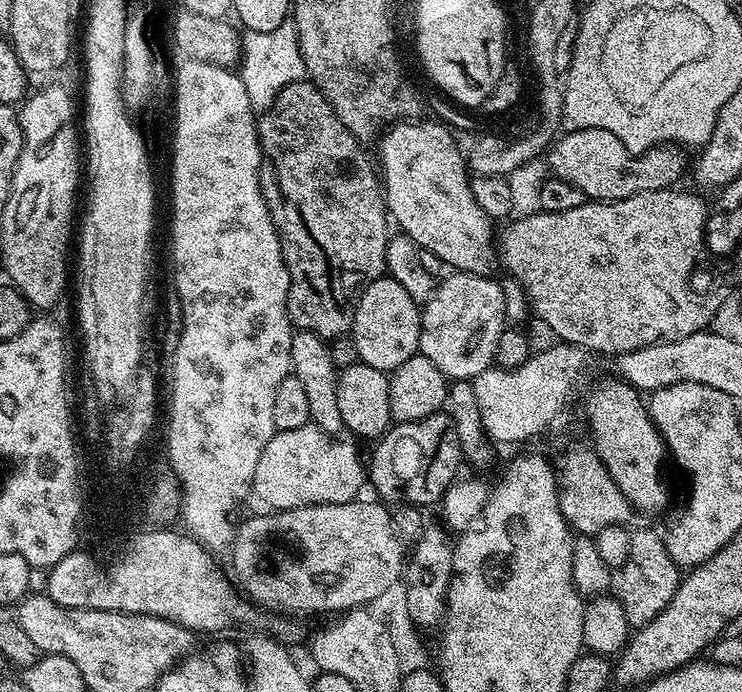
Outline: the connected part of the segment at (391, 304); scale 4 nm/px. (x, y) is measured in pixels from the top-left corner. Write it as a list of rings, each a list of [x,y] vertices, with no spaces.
[[[385,274],[368,284],[355,310],[350,335],[354,346],[358,346],[359,363],[390,374],[402,366],[406,358],[419,353],[421,305],[416,304],[414,298],[410,298],[410,294],[406,294],[406,290],[402,290],[402,286],[398,286],[391,276]]]

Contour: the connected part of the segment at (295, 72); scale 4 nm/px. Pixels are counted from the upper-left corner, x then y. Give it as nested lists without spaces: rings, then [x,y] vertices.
[[[286,19],[275,30],[250,31],[245,29],[241,35],[241,63],[238,68],[238,75],[243,80],[246,94],[249,95],[252,111],[257,114],[268,112],[282,89],[293,84],[294,81],[305,79],[307,75],[305,63],[302,60],[301,47],[298,46],[296,24],[291,19]]]

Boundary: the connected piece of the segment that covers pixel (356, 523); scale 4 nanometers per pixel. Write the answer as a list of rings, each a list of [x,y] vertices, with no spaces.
[[[364,499],[347,500],[344,504],[311,504],[301,508],[268,510],[263,513],[265,516],[252,516],[241,528],[239,525],[230,545],[231,575],[239,591],[253,605],[293,618],[314,612],[343,614],[371,605],[371,600],[386,595],[395,584],[397,587],[406,563],[406,548],[400,545],[396,524],[387,512],[389,509],[379,499]]]

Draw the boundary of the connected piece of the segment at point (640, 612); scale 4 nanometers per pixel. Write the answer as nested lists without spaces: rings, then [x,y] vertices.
[[[652,528],[635,529],[630,538],[630,555],[618,570],[618,599],[629,625],[637,630],[646,626],[646,622],[654,622],[670,606],[670,598],[674,598],[681,579],[682,570],[670,558],[663,535]]]

